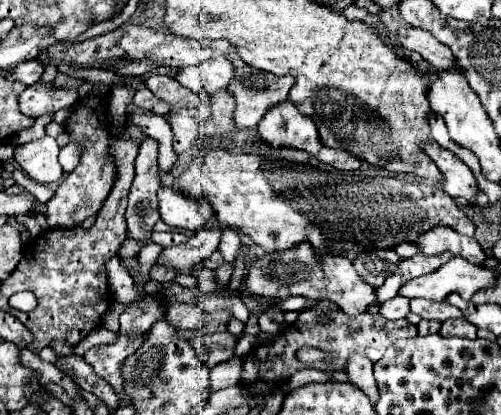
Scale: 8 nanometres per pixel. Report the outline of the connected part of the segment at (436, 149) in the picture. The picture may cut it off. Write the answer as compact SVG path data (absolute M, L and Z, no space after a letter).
M435 141L421 145L421 149L435 161L439 171L443 173L443 177L445 177L443 191L445 193L449 193L453 199L463 197L467 201L471 201L479 195L479 187L477 187L477 179L475 179L473 171L457 155L443 149Z

